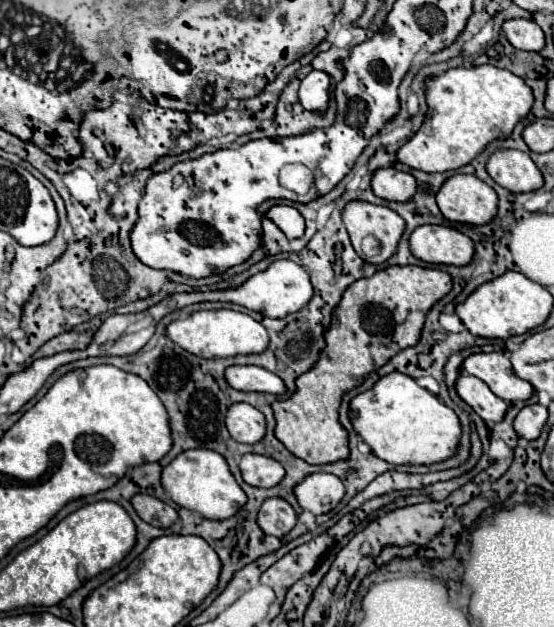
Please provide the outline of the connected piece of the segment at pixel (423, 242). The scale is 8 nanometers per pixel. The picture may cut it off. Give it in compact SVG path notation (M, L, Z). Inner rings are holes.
M419 226L409 238L415 258L427 264L467 266L473 260L475 244L469 236L447 226Z

